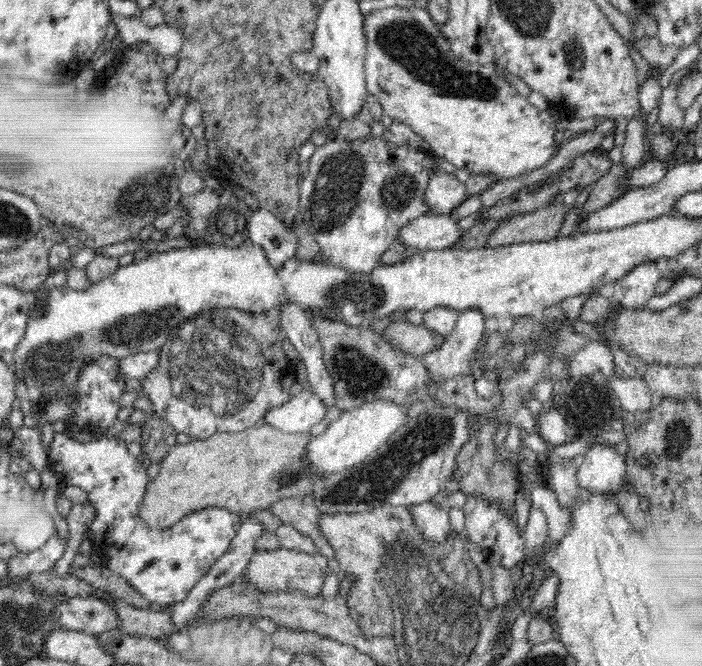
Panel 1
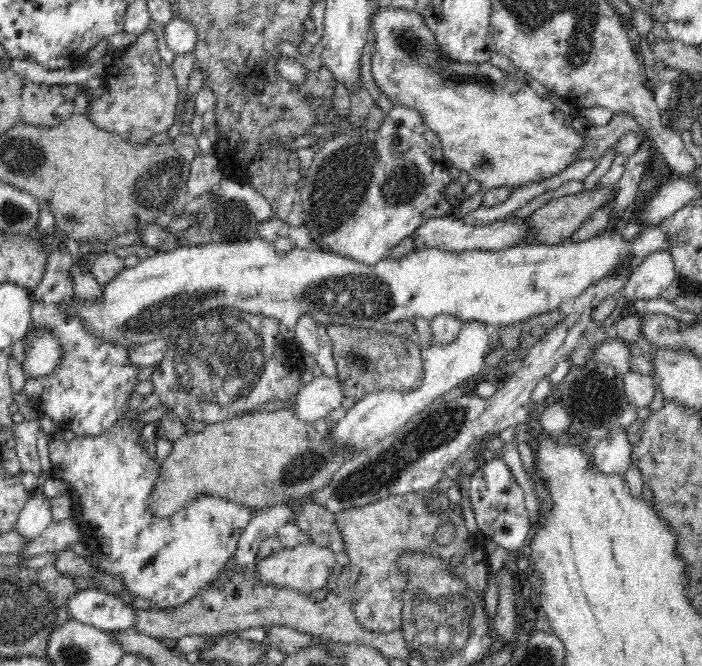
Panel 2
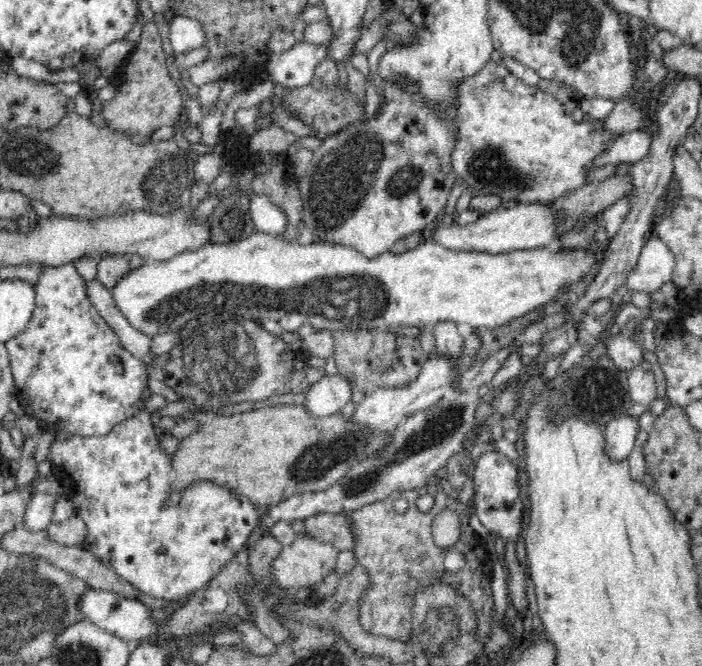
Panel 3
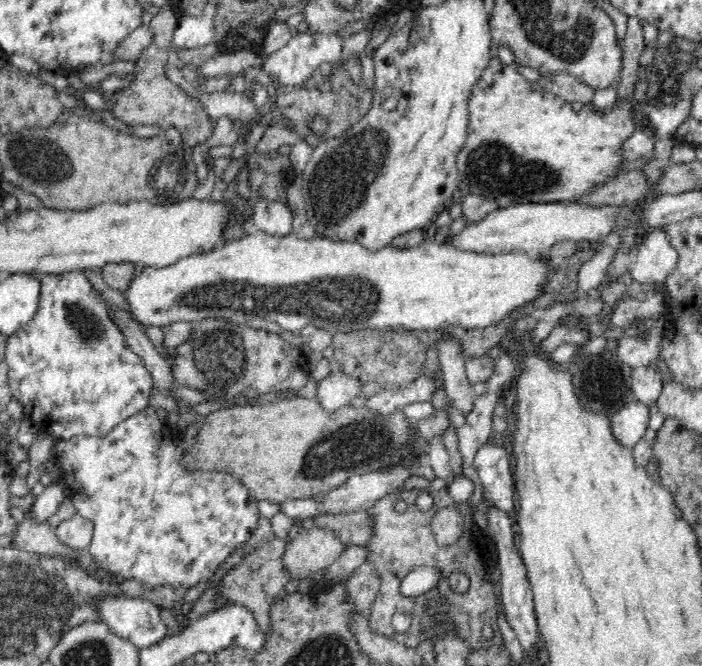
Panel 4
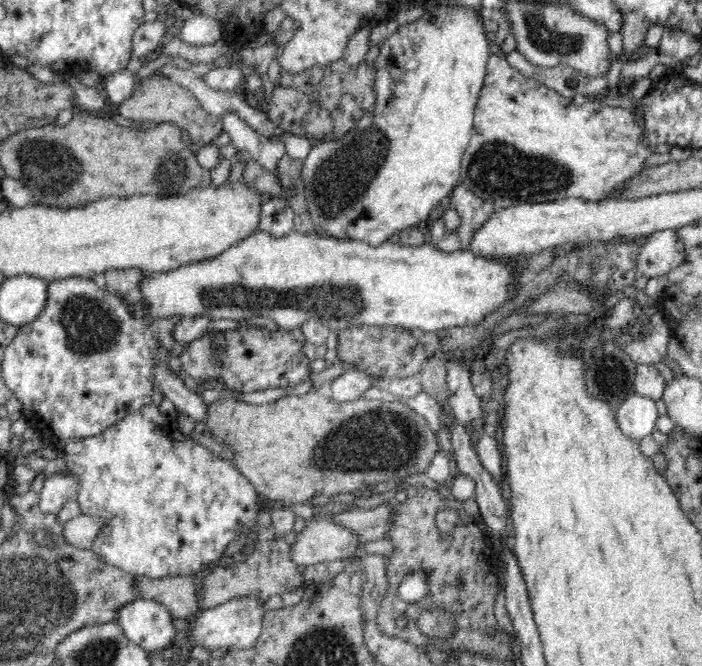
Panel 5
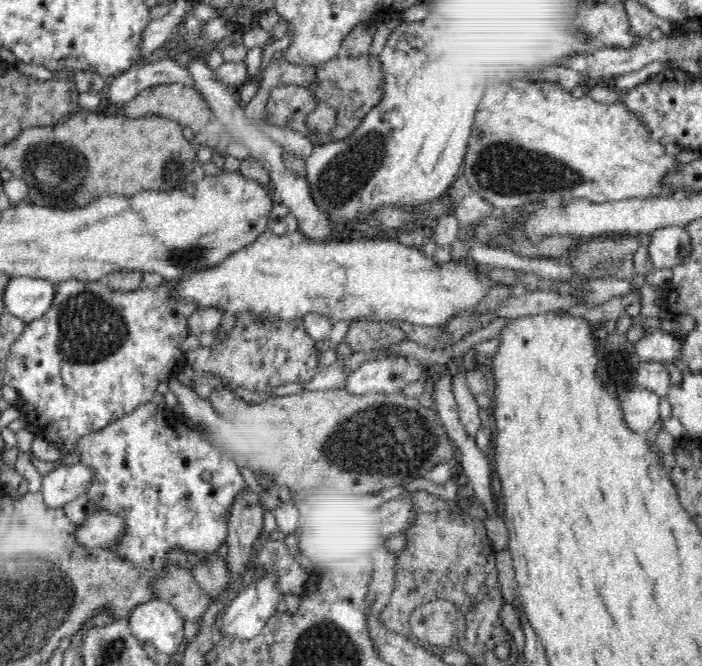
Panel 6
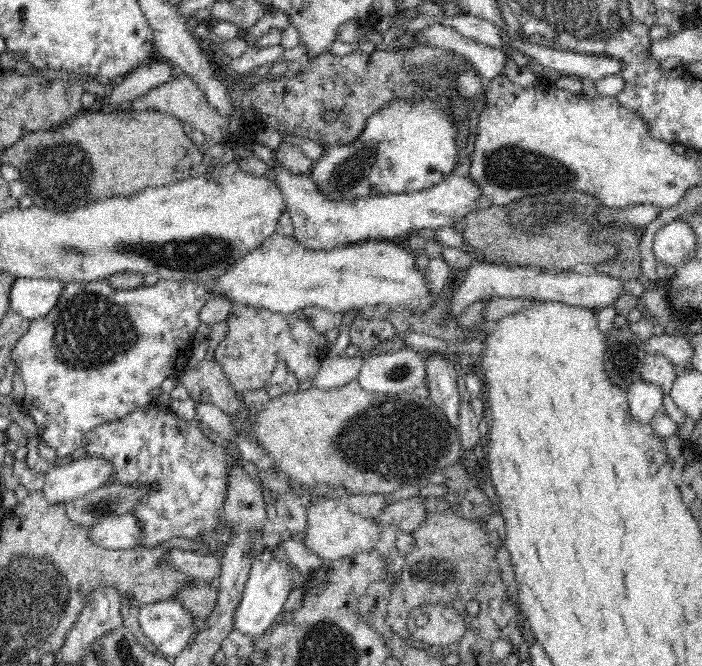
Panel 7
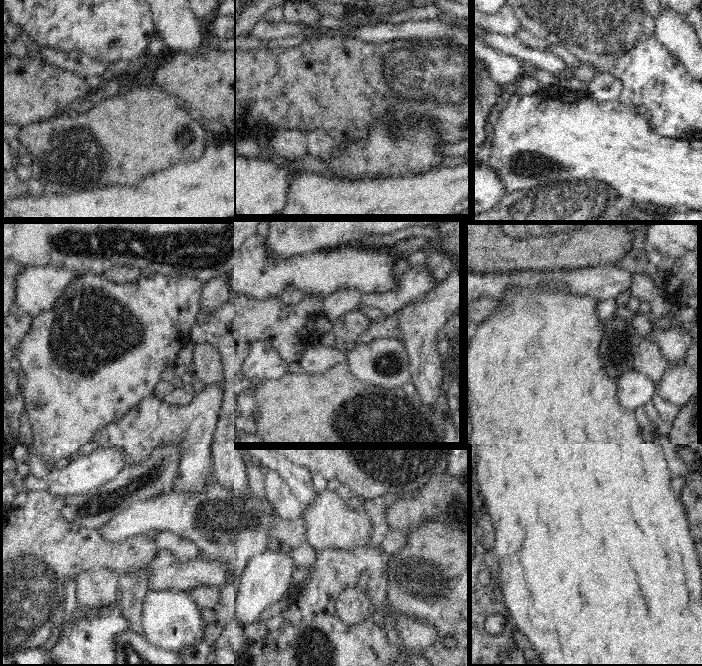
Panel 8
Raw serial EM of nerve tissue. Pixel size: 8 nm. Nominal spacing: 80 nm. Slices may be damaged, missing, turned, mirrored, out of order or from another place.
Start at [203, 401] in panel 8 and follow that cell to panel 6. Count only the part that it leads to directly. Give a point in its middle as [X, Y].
[175, 490]

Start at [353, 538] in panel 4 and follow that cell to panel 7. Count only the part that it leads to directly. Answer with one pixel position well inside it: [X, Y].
[407, 515]

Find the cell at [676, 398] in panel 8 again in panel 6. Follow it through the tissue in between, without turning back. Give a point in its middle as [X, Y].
[689, 400]

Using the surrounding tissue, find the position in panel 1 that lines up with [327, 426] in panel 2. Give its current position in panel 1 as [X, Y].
[320, 434]

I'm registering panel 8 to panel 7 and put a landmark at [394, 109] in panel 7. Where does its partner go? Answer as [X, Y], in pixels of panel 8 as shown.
[393, 102]

